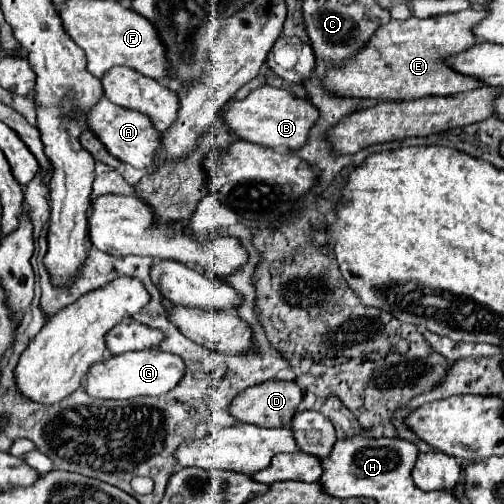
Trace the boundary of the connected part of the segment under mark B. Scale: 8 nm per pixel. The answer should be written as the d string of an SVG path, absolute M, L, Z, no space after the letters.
M259 87L247 95L247 99L231 103L225 107L225 123L245 141L265 145L279 151L297 151L309 139L309 131L315 127L315 121L321 117L317 107L311 105L307 99L293 95L287 89L277 87Z

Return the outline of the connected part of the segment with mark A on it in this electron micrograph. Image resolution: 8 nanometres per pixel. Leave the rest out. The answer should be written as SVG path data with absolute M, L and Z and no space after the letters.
M101 99L97 103L97 107L93 107L93 111L87 115L87 119L89 119L89 123L87 123L89 129L97 133L97 137L103 141L103 145L107 147L107 151L113 157L117 157L123 163L137 167L137 169L149 169L155 165L163 135L147 115L119 107L119 105L113 105L107 99Z

